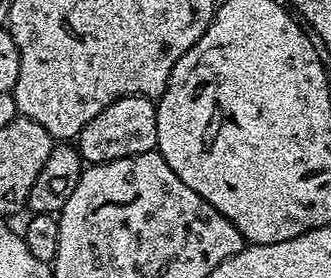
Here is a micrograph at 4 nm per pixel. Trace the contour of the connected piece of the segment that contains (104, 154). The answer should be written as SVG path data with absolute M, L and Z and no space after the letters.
M124 96L99 110L75 141L86 165L106 164L119 158L154 151L157 147L157 105L147 96Z

